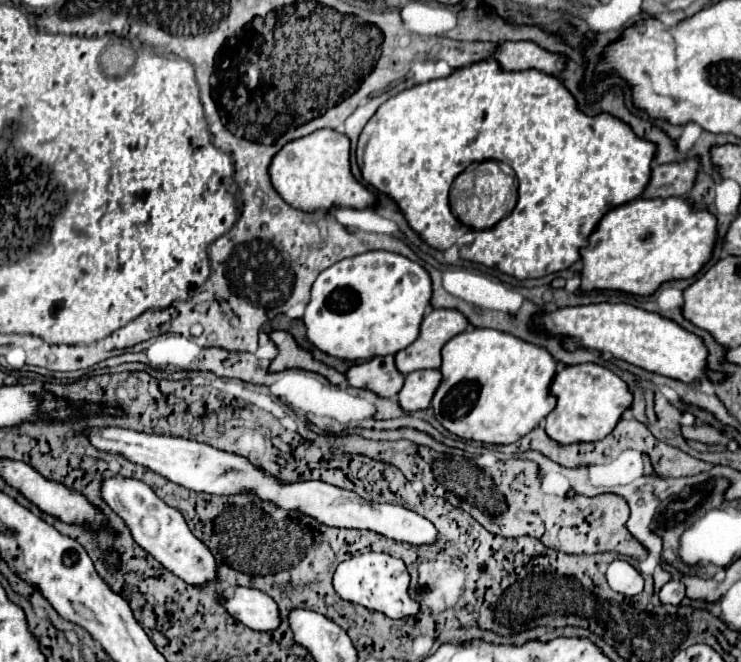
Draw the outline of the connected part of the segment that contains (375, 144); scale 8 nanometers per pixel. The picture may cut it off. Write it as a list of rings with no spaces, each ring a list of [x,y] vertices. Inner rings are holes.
[[[484,59],[484,61],[478,61],[474,65],[466,65],[462,69],[456,69],[452,75],[448,77],[442,77],[442,79],[432,79],[428,83],[420,83],[416,87],[410,87],[410,89],[404,89],[402,93],[390,97],[376,113],[374,117],[366,123],[364,131],[360,133],[360,139],[358,139],[358,147],[356,147],[356,161],[360,165],[360,171],[362,171],[362,177],[364,181],[368,181],[374,189],[382,191],[384,195],[388,195],[390,199],[394,199],[394,203],[398,205],[400,213],[406,217],[408,225],[434,249],[440,249],[440,251],[446,251],[448,247],[452,247],[454,243],[460,247],[460,257],[466,259],[466,261],[474,261],[474,263],[482,263],[486,267],[498,267],[498,271],[506,273],[506,275],[512,275],[516,277],[518,281],[522,279],[530,279],[530,277],[544,277],[544,275],[550,275],[550,273],[556,273],[556,271],[562,271],[562,269],[568,269],[572,263],[576,263],[580,259],[578,255],[578,249],[586,245],[586,239],[588,235],[594,231],[594,227],[598,225],[598,221],[602,219],[602,215],[612,209],[612,207],[618,207],[622,203],[628,203],[632,199],[638,199],[650,179],[650,161],[654,157],[654,143],[650,141],[644,141],[644,139],[638,139],[632,129],[610,117],[610,115],[598,115],[598,117],[586,117],[584,113],[580,113],[576,109],[576,103],[574,103],[574,97],[564,89],[564,85],[554,77],[554,75],[548,75],[548,73],[542,73],[542,71],[500,71],[498,63],[494,59]],[[486,159],[492,159],[492,161],[502,161],[502,163],[508,163],[514,171],[516,171],[516,177],[518,177],[518,183],[520,183],[520,197],[518,197],[518,203],[514,207],[514,211],[502,219],[498,225],[494,225],[492,229],[484,229],[484,231],[474,231],[470,227],[464,227],[452,213],[450,213],[450,207],[448,207],[448,191],[450,191],[450,185],[454,181],[454,177],[458,173],[462,173],[470,163],[480,163],[480,161],[486,161]]]

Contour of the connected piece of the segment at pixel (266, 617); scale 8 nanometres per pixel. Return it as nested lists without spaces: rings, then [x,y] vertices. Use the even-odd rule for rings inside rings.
[[[236,587],[234,597],[224,599],[224,605],[234,619],[254,631],[274,631],[282,621],[278,603],[258,589]]]

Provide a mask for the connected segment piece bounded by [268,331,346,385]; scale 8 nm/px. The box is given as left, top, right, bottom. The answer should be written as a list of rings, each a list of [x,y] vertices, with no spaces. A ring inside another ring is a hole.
[[[272,331],[270,339],[276,345],[278,355],[272,359],[268,373],[278,373],[278,371],[284,371],[284,369],[304,369],[304,371],[324,375],[332,385],[346,385],[346,377],[342,373],[338,373],[336,369],[332,369],[332,367],[328,367],[320,361],[314,361],[308,351],[302,351],[296,345],[296,341],[292,339],[290,333]]]

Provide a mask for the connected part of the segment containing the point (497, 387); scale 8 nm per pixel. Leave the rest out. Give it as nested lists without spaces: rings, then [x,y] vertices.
[[[468,329],[452,337],[442,347],[442,381],[432,397],[430,407],[444,429],[460,439],[472,439],[480,443],[506,445],[514,443],[530,433],[556,405],[556,399],[548,393],[548,385],[556,373],[556,361],[552,355],[536,345],[520,341],[514,335],[496,329]]]

